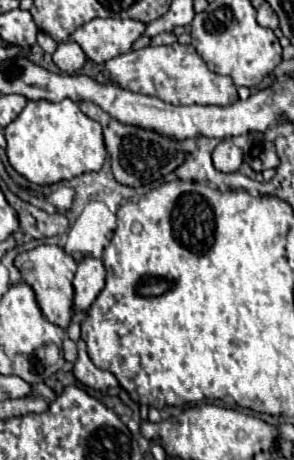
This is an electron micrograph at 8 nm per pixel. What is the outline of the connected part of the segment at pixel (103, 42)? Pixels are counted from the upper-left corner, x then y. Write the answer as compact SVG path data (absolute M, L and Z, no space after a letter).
M94 18L82 24L70 40L78 42L92 62L104 64L118 54L130 52L134 40L138 40L144 30L146 24L132 18Z

